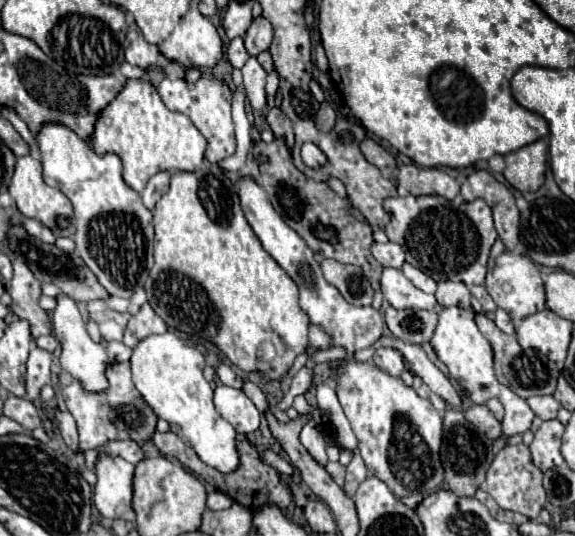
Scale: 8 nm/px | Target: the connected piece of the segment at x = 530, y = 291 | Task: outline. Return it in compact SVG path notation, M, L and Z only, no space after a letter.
M503 251L495 259L493 269L487 273L485 287L487 287L489 295L493 297L493 301L497 303L497 307L505 309L511 319L523 319L523 317L529 317L529 315L545 309L543 279L541 279L535 263L525 255L517 255L513 251Z

